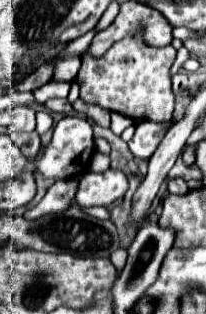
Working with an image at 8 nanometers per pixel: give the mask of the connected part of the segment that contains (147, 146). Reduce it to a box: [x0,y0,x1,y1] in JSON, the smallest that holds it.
[129,121,173,159]

